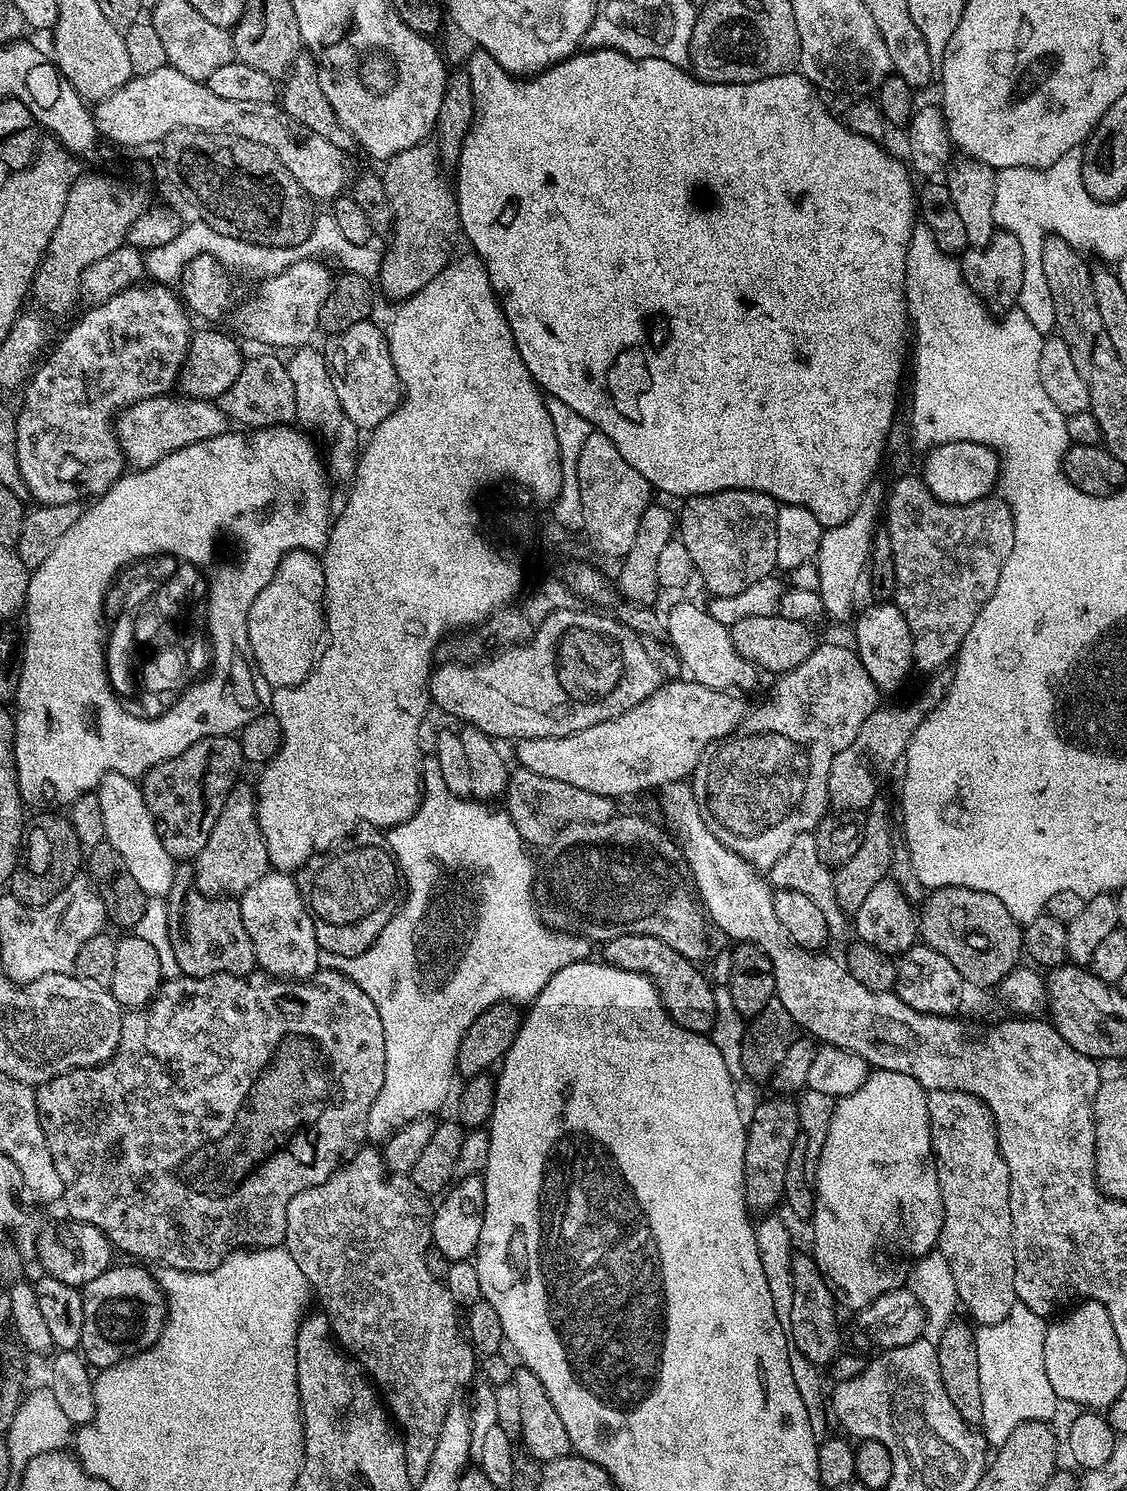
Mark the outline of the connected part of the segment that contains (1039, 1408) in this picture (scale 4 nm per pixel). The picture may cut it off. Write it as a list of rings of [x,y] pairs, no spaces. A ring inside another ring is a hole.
[[[1022,1303],[1012,1308],[997,1324],[981,1324],[975,1329],[978,1350],[978,1382],[982,1386],[982,1434],[987,1443],[999,1446],[1026,1422],[1051,1421],[1058,1397],[1046,1378],[1044,1339],[1048,1333],[1045,1317],[1034,1314]]]

